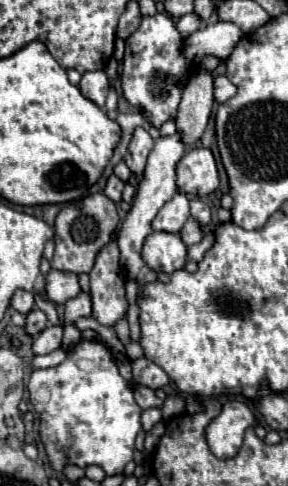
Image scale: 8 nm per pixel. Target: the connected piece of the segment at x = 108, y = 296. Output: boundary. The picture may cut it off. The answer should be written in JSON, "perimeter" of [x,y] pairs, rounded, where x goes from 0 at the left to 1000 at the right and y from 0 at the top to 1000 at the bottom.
{"perimeter":[[[399,496],[344,516],[330,549],[309,562],[309,578],[323,652],[351,669],[378,673],[434,656],[448,623],[434,615],[434,570],[413,545],[413,508]]]}

